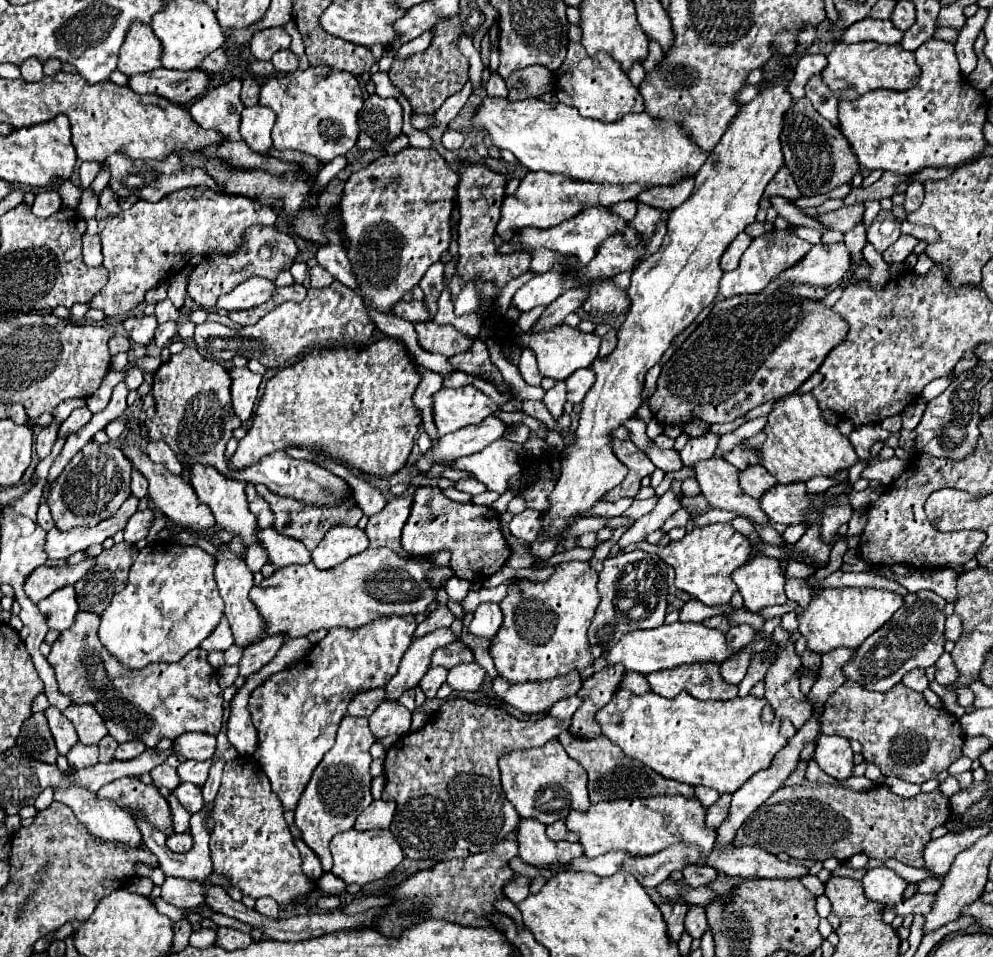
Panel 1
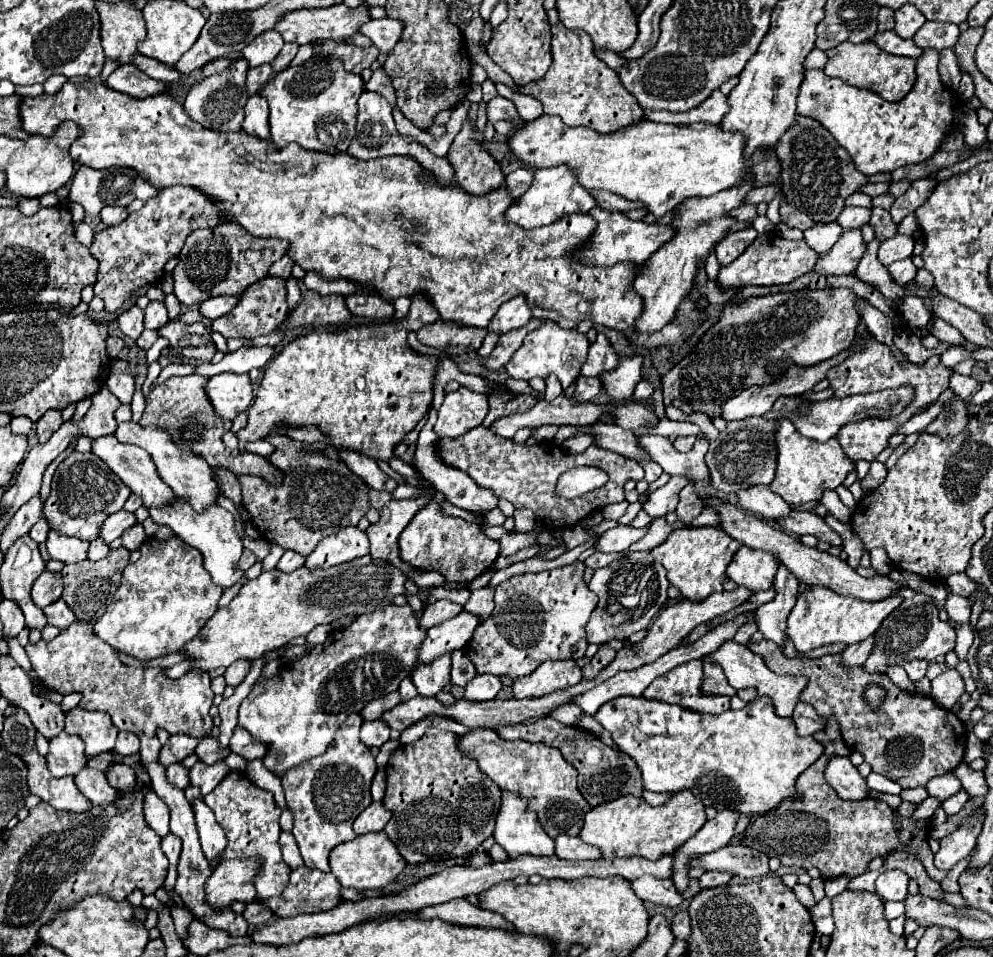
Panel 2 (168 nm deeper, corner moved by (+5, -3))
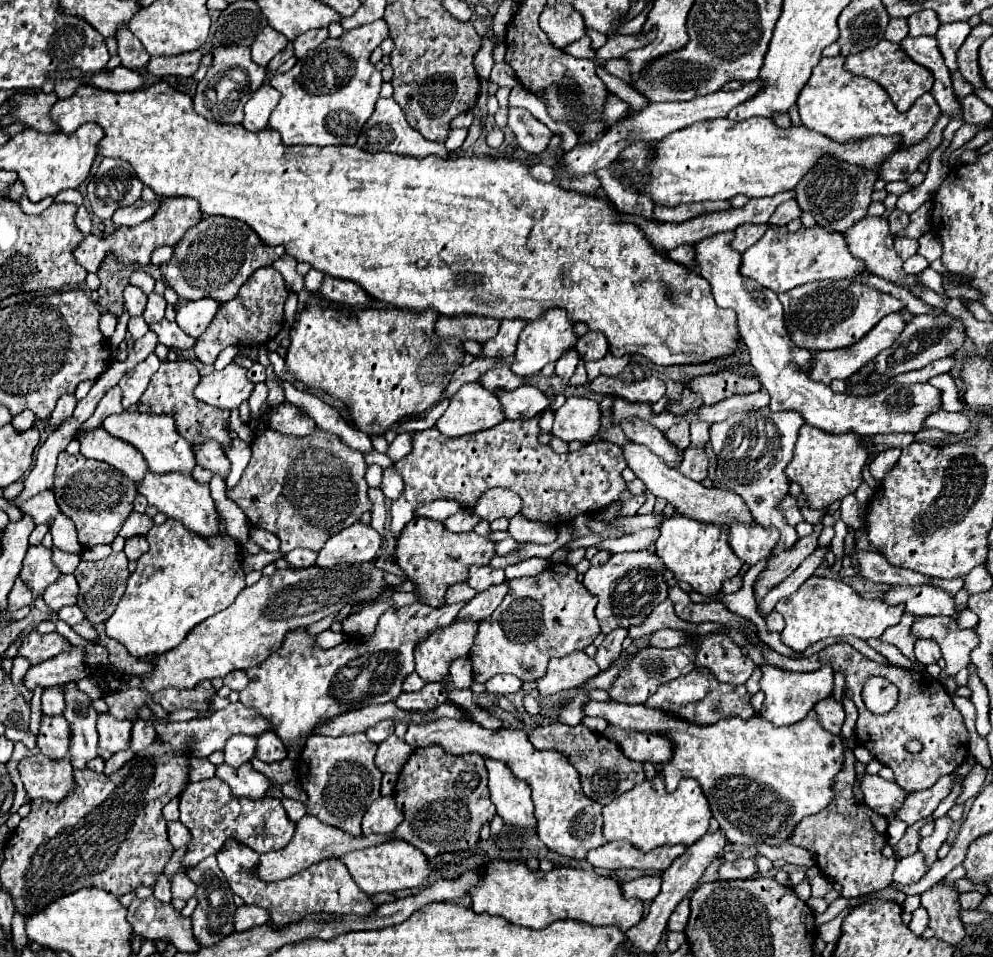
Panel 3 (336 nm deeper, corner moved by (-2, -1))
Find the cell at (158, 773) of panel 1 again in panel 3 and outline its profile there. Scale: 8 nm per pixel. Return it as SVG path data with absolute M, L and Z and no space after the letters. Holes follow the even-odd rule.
M189 759L189 781L203 781L207 777L215 775L215 765L211 765L207 759Z

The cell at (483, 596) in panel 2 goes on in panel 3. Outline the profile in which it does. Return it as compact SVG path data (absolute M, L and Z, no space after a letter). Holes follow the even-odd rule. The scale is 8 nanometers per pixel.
M489 565L485 567L471 567L469 569L469 587L475 589L477 593L483 593L487 591L487 587L493 587L493 585L499 585L505 581L505 573L501 569L491 569Z

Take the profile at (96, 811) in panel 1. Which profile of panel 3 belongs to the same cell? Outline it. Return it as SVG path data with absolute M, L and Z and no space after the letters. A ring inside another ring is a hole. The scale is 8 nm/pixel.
M39 753L21 759L17 769L31 799L41 797L59 803L75 789L75 777L69 759L53 761Z

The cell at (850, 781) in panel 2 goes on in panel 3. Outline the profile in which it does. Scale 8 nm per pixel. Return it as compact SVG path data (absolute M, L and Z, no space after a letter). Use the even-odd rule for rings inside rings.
M863 773L859 777L859 789L863 793L863 801L881 815L889 815L891 809L901 807L903 799L907 797L907 793L899 785L869 773Z

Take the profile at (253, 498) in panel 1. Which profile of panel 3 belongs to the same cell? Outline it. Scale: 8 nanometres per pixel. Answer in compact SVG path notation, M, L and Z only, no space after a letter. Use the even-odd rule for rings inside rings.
M205 441L201 445L195 445L195 457L197 457L197 463L203 469L207 469L211 473L217 473L221 477L227 477L229 471L231 471L229 459L221 451L219 443L215 443L215 441Z

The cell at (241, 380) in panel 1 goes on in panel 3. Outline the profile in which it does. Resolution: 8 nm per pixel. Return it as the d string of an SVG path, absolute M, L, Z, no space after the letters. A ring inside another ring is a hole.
M227 365L221 371L213 371L201 377L195 389L195 397L219 409L239 409L239 405L249 399L255 387L245 377L245 373L247 369L237 365Z

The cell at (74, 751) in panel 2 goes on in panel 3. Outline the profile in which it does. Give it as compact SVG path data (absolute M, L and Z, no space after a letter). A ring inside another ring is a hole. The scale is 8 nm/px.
M43 717L37 747L51 759L63 759L71 745L71 729L65 717Z

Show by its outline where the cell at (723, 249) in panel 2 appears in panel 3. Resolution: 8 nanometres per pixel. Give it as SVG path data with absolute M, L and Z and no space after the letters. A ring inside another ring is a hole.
M739 225L735 229L735 237L731 241L731 247L739 253L743 253L745 249L749 249L757 239L761 239L765 235L769 227L767 225Z

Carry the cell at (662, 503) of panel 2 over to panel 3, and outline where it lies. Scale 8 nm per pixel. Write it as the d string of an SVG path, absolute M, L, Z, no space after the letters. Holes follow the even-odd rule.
M685 449L685 459L679 465L679 471L685 477L697 477L697 481L703 481L707 477L709 457L705 449Z

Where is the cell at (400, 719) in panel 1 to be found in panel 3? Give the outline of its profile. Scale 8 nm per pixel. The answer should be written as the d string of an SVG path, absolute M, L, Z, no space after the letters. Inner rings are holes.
M387 719L387 721L379 721L375 727L369 727L365 735L367 735L373 743L381 743L381 741L385 741L387 737L391 737L393 731L395 731L395 723Z

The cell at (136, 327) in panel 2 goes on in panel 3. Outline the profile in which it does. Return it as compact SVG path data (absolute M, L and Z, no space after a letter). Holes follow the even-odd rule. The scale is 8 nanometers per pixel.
M127 285L125 293L125 309L131 317L141 317L143 311L145 311L145 303L147 303L147 295L139 289L139 287L133 287L133 285Z

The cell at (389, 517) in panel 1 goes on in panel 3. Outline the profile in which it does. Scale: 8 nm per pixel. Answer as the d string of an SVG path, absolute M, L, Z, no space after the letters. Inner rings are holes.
M541 413L535 419L505 419L497 427L459 439L441 435L437 427L415 433L411 453L395 463L405 481L405 491L391 505L393 539L399 537L419 507L435 499L455 499L463 507L473 507L479 495L491 487L515 491L523 501L521 513L527 519L551 525L571 523L581 513L591 515L621 497L625 491L621 471L627 467L621 447L597 441L577 453L559 455L550 445L537 441L539 421Z

